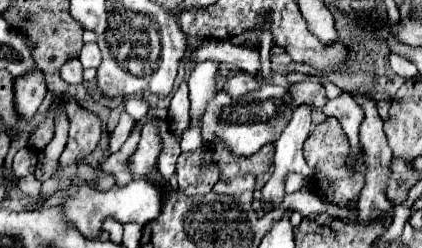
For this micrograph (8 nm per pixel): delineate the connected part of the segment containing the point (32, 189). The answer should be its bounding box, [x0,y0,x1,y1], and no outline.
[18,175,42,196]

